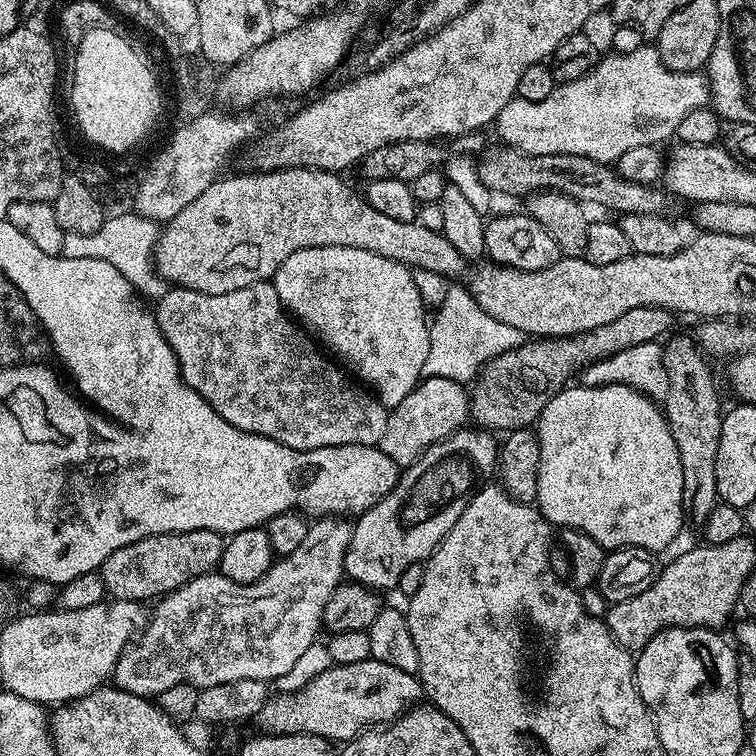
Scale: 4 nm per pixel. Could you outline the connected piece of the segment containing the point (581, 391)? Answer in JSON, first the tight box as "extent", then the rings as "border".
{"extent":[534,385,686,554],"border":[[[630,385],[577,387],[563,388],[557,396],[550,398],[550,402],[546,402],[546,406],[540,411],[540,419],[534,428],[542,450],[542,462],[538,466],[538,494],[536,495],[536,504],[540,513],[544,515],[544,519],[549,524],[559,526],[561,529],[573,528],[576,532],[586,534],[590,538],[594,538],[594,542],[598,542],[605,550],[645,548],[657,554],[663,553],[663,548],[668,548],[675,542],[680,527],[686,524],[683,506],[682,458],[678,454],[674,434],[670,430],[667,420],[664,419],[663,411],[658,407],[656,400],[649,399],[643,392],[631,388]]]}

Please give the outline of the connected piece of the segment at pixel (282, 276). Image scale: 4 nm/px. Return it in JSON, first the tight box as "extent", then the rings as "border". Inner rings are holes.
{"extent":[274,246,430,408],"border":[[[346,246],[303,248],[290,254],[290,258],[278,266],[274,283],[285,309],[329,353],[336,352],[335,359],[347,365],[385,408],[396,408],[420,383],[426,354],[430,350],[430,320],[427,315],[424,317],[426,306],[418,294],[418,286],[414,286],[412,272],[405,264],[382,258],[382,254],[370,254],[370,250],[354,250]]]}

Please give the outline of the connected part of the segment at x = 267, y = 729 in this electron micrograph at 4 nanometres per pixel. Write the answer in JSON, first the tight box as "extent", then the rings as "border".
{"extent":[254,658,422,742],"border":[[[371,658],[353,664],[338,664],[326,674],[318,674],[314,682],[302,686],[297,692],[281,692],[264,703],[262,710],[254,717],[260,723],[259,731],[264,734],[314,734],[333,742],[347,742],[377,726],[387,726],[399,720],[409,708],[419,705],[422,700],[420,681],[406,670],[398,670],[386,662]]]}

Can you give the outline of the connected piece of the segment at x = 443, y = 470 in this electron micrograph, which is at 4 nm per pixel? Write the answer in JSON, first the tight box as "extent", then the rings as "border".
{"extent":[344,426,498,590],"border":[[[465,426],[427,448],[409,468],[403,469],[394,490],[355,521],[344,563],[347,579],[373,590],[395,589],[408,567],[424,564],[446,534],[450,534],[454,522],[462,518],[477,490],[497,475],[498,440],[495,438],[491,431]]]}

